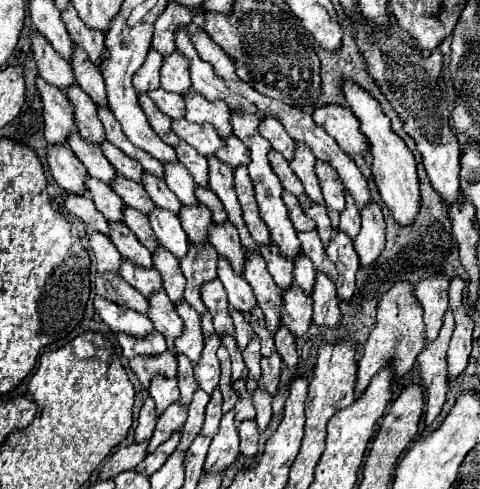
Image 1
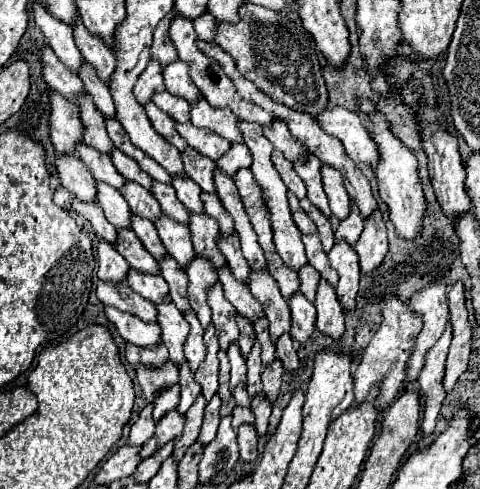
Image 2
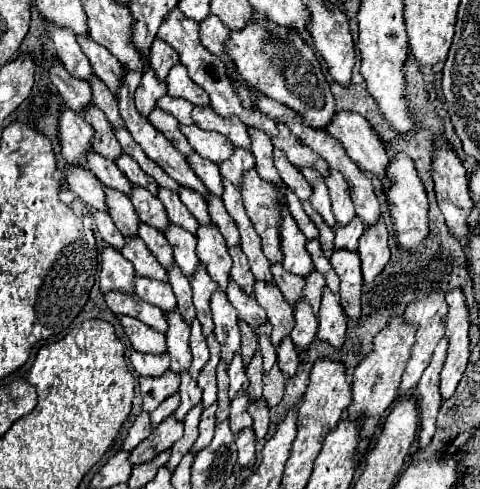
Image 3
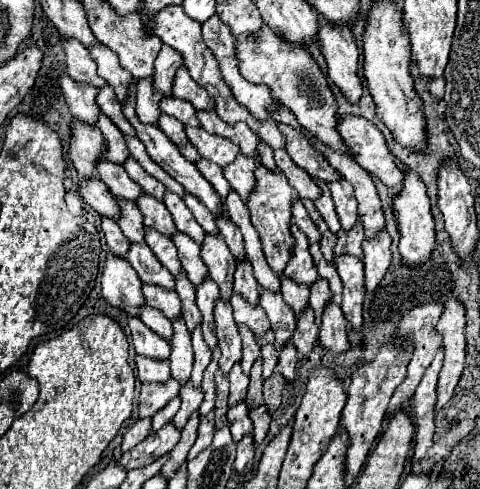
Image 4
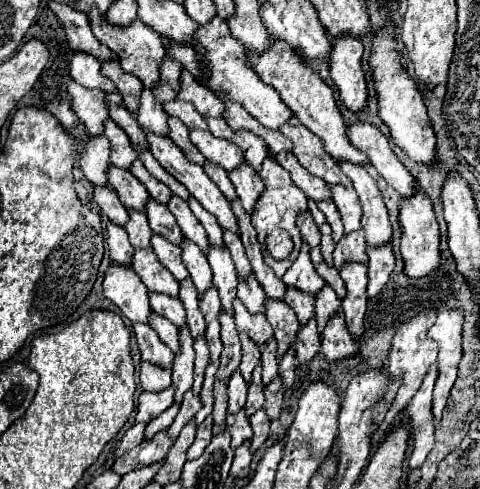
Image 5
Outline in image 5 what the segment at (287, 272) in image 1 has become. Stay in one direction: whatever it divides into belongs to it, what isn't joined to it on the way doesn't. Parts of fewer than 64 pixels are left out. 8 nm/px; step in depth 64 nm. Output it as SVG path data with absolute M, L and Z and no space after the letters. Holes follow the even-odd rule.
M288 288L284 302L296 312L300 324L308 324L308 320L314 316L314 296L306 296L304 292L296 292L294 288Z

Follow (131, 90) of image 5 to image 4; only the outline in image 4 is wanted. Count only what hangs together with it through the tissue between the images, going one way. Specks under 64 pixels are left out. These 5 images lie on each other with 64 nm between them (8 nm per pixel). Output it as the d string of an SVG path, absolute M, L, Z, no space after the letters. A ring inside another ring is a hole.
M96 44L90 50L90 56L98 64L98 74L114 88L118 100L126 104L128 102L128 88L134 84L134 76L128 70L124 70L118 64L118 56L110 48L104 48L102 44Z

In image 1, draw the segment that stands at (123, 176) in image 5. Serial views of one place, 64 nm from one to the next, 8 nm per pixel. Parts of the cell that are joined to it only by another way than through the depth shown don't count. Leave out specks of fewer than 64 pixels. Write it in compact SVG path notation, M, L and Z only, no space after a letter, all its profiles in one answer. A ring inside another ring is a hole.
M72 132L68 138L68 146L80 158L80 162L86 166L86 170L92 178L98 178L106 184L112 184L112 180L116 178L116 170L96 144L88 144L86 140L80 138L78 132Z

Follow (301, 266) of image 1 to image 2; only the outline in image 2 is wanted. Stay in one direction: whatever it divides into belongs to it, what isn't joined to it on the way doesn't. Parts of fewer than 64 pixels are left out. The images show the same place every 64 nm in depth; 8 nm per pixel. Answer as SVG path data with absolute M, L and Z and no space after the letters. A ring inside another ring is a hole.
M306 264L300 272L298 272L298 276L300 276L300 282L302 282L302 286L300 286L300 292L314 304L316 302L316 288L318 288L318 282L320 282L320 272L316 272L310 264Z

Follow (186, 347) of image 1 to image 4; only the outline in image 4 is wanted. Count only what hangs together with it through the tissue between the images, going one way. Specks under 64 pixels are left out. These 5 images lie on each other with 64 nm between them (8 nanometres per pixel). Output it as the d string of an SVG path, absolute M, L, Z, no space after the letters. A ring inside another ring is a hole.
M196 328L196 332L192 332L192 346L194 346L194 370L192 370L192 384L194 384L196 388L200 388L202 372L206 370L206 366L208 366L208 362L210 362L210 356L212 356L212 352L208 350L208 346L204 344L204 338L202 338L200 328Z

